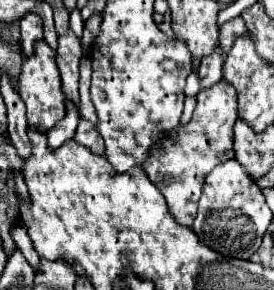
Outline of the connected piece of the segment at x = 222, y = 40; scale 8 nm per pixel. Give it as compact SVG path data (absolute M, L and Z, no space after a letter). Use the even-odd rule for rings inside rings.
M239 16L233 18L233 20L229 20L229 22L225 22L221 26L221 30L219 30L219 48L223 48L223 52L229 52L231 46L233 46L233 42L235 42L235 38L245 36L245 34L247 34L245 22L241 22Z

